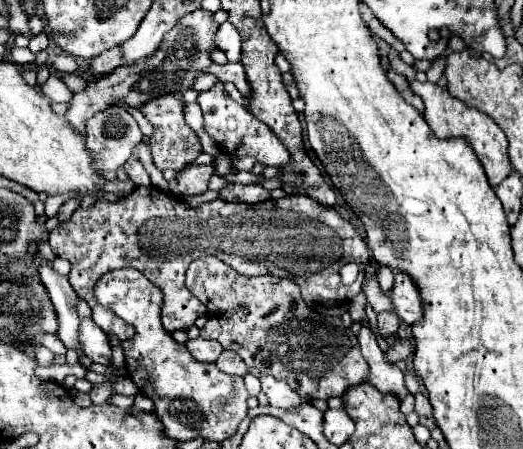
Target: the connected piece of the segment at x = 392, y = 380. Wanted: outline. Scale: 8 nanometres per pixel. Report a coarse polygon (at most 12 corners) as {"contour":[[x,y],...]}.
{"contour":[[361,319],[357,335],[369,363],[367,383],[383,393],[405,397],[403,371],[389,365],[375,333]]}

